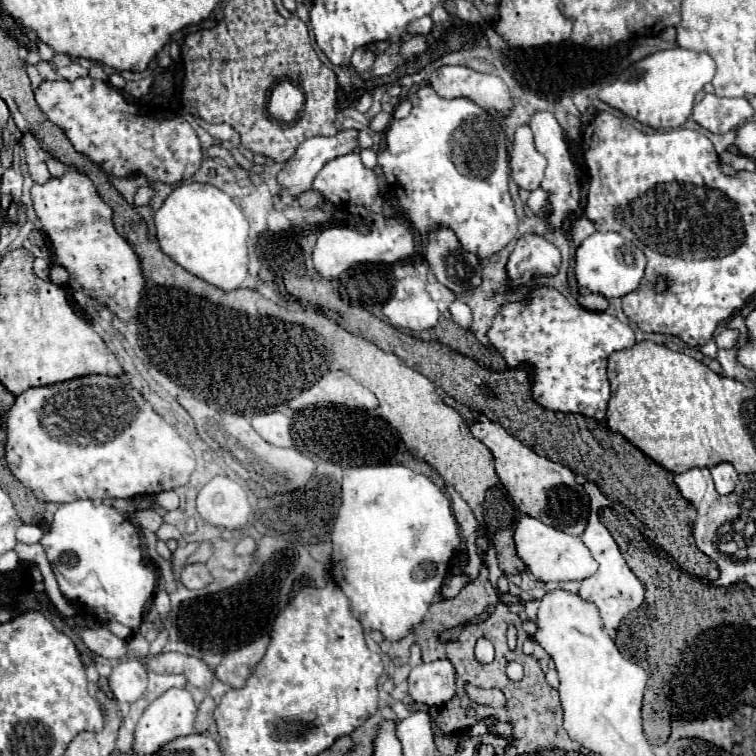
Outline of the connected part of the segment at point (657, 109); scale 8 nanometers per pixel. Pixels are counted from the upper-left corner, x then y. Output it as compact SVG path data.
M683 47L659 49L633 63L617 81L603 87L599 99L653 129L677 129L691 117L695 95L713 79L713 75L715 61L709 53L697 53Z

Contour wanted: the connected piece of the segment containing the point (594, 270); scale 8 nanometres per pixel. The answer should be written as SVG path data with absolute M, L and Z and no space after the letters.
M593 233L577 247L575 275L581 289L589 289L591 293L599 293L607 299L613 299L639 289L645 275L645 265L645 253L619 233Z

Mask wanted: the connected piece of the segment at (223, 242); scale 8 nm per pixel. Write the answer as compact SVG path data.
M183 183L171 191L155 213L161 249L191 275L223 289L239 289L247 277L247 219L241 207L209 183Z

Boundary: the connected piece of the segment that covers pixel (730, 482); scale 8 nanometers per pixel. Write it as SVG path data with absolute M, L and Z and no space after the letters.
M719 463L711 467L711 477L715 481L715 489L719 495L729 495L739 481L739 475L731 463Z

